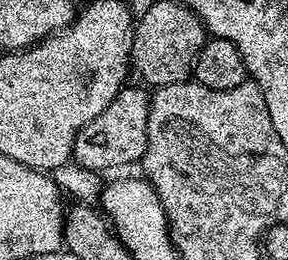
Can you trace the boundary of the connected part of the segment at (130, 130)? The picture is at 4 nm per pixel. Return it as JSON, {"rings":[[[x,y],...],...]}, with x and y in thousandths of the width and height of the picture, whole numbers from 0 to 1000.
{"rings":[[[448,323],[424,338],[399,385],[385,385],[385,400],[372,400],[372,415],[358,415],[358,431],[344,431],[344,446],[330,446],[330,462],[316,462],[316,477],[292,485],[260,523],[247,604],[257,627],[333,662],[392,654],[444,623],[486,627],[503,592],[521,365],[486,327],[476,331]]]}

